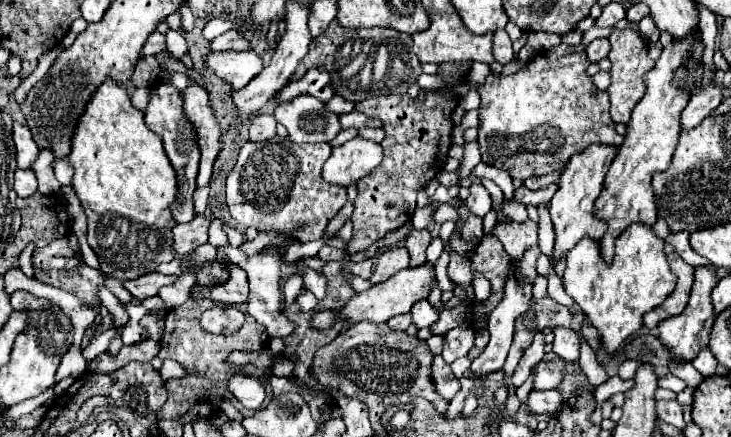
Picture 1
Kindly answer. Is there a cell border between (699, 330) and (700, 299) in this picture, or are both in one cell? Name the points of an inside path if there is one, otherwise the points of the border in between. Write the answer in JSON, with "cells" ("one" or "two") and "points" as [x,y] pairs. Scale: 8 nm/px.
{"cells":"one","points":[[702,315]]}

